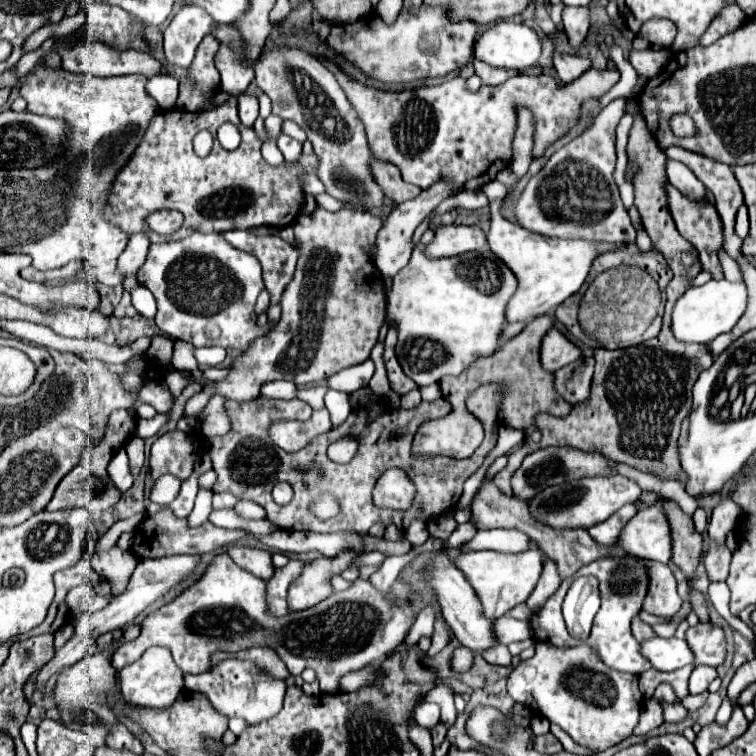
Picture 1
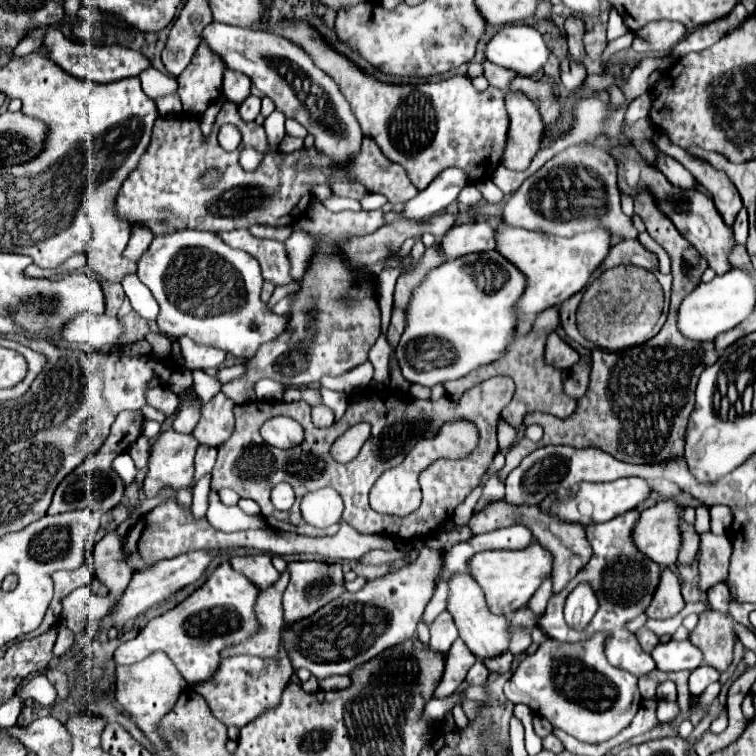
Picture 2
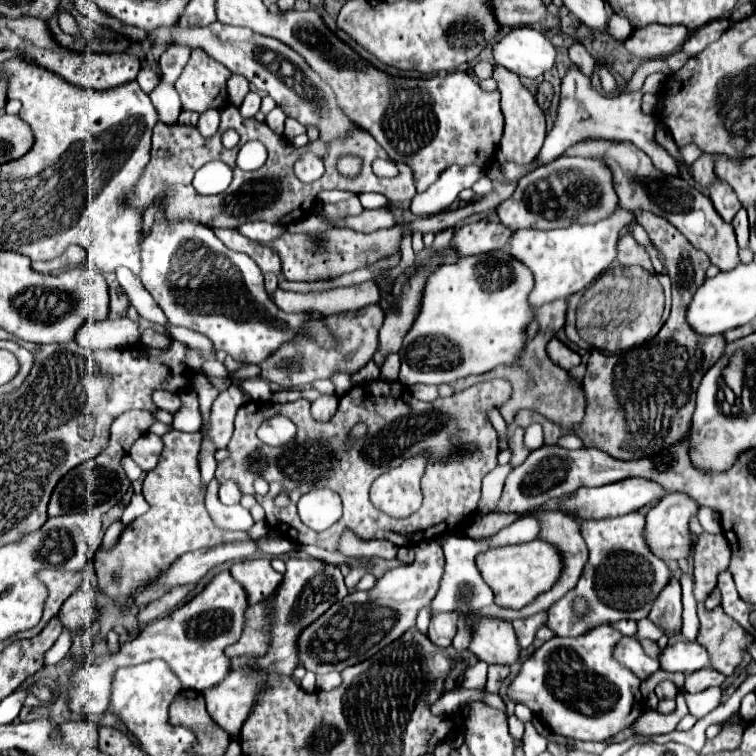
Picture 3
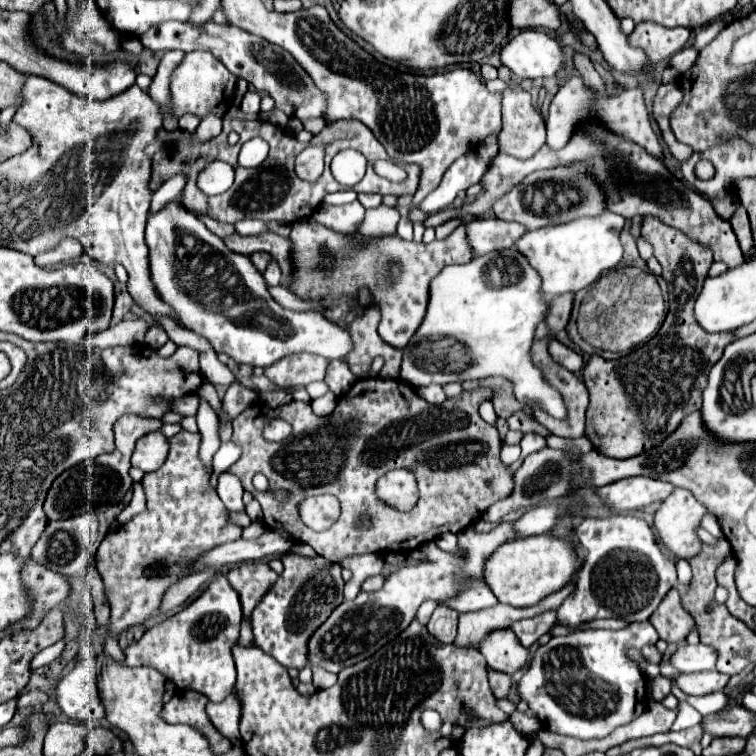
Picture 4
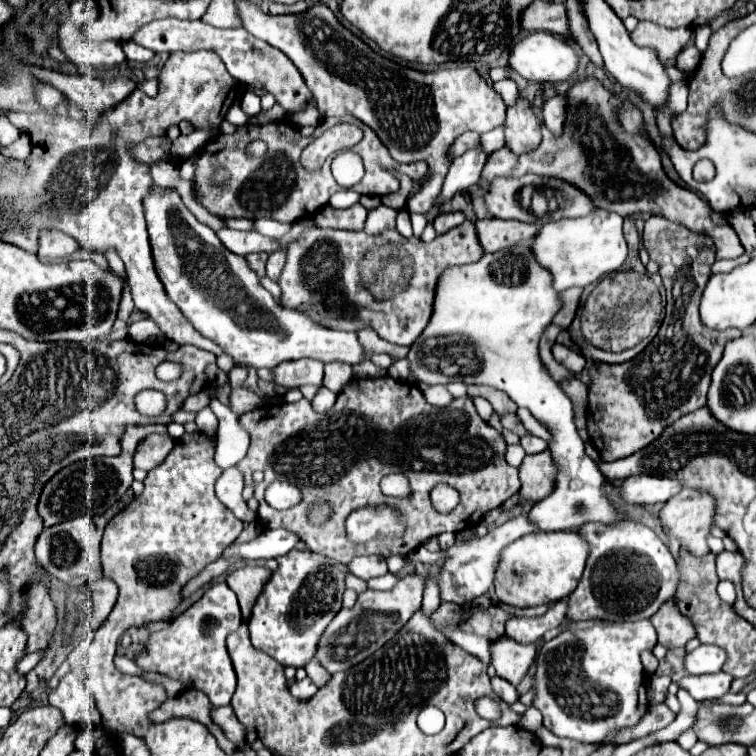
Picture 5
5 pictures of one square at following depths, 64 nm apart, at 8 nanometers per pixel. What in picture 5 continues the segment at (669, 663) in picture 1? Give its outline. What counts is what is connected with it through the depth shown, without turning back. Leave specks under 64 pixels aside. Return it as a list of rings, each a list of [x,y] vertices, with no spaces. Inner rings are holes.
[[[700,644],[696,650],[686,652],[684,668],[688,674],[712,674],[722,670],[724,660],[726,660],[726,652],[722,648]]]

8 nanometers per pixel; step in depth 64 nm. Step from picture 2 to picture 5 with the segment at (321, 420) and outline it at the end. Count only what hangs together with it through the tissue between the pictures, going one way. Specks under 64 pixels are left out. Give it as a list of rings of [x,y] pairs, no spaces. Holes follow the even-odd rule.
[[[322,388],[322,390],[316,394],[316,398],[312,400],[312,408],[314,408],[316,412],[328,412],[328,410],[334,406],[334,402],[336,402],[334,392],[330,392],[328,388]]]

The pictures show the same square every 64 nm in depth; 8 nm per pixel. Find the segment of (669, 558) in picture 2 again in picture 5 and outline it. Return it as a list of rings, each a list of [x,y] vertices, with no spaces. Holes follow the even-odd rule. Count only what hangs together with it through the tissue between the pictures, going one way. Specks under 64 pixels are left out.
[[[682,488],[660,510],[660,524],[668,536],[674,536],[682,548],[694,556],[704,556],[710,548],[706,536],[714,520],[714,498],[706,492]]]

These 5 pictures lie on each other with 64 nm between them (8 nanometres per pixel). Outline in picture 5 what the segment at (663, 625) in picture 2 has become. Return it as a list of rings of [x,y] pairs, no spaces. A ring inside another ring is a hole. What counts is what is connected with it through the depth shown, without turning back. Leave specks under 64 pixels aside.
[[[650,620],[618,622],[610,626],[594,626],[588,630],[562,632],[550,642],[544,642],[536,656],[536,672],[532,682],[532,706],[542,712],[544,726],[556,736],[578,742],[598,742],[616,728],[634,726],[648,708],[648,700],[644,698],[644,692],[640,692],[640,686],[646,686],[640,652],[652,650],[654,646],[656,630]]]

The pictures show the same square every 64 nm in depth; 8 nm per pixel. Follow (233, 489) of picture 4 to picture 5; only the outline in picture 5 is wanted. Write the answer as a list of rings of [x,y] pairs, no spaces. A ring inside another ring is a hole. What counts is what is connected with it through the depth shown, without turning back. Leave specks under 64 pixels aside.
[[[236,466],[228,468],[222,472],[220,480],[216,482],[216,494],[218,498],[232,510],[238,514],[238,518],[242,522],[252,522],[254,514],[248,510],[244,498],[242,498],[242,488],[244,488],[244,478],[240,474],[240,470]]]

